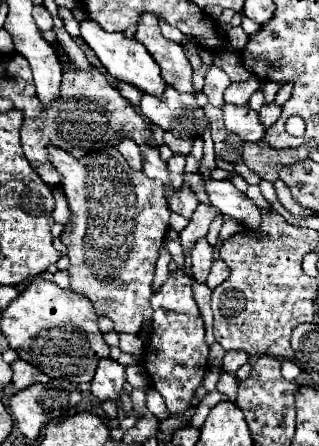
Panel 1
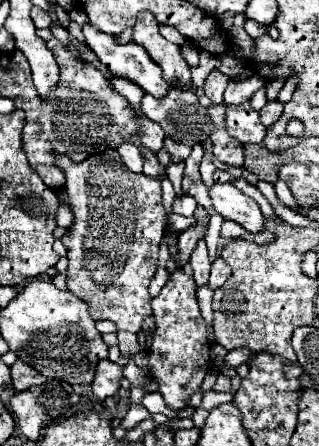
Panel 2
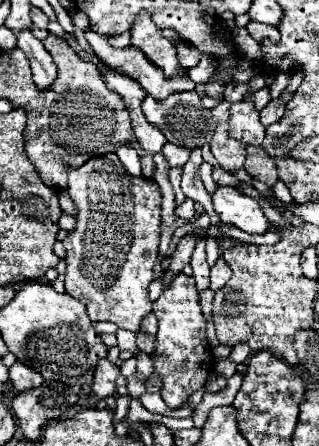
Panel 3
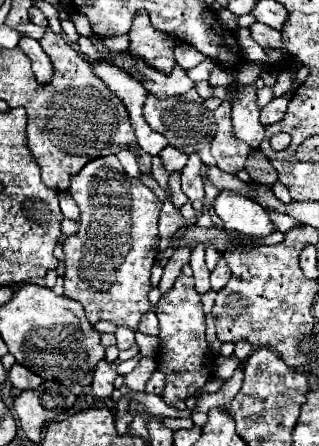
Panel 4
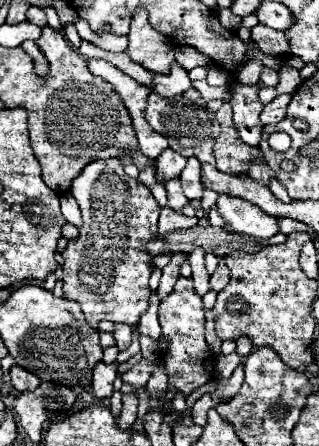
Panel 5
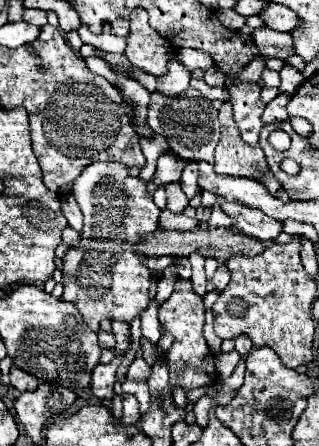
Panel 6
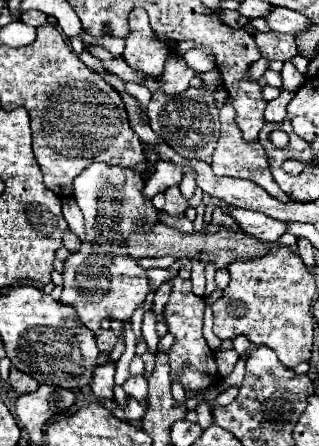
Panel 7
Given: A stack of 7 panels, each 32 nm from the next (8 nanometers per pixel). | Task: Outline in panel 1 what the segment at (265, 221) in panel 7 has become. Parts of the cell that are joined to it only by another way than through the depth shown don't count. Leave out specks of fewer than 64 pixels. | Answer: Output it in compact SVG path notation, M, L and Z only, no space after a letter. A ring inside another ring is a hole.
M204 180L204 188L210 196L212 206L218 208L220 214L230 216L248 230L260 228L262 214L258 206L246 194L236 190L236 186L230 180Z

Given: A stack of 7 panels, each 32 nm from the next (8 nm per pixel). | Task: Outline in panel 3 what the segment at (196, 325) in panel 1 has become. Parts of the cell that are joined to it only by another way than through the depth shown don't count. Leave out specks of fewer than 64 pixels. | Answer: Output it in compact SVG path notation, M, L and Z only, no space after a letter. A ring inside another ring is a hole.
M178 274L154 302L154 314L158 318L158 334L152 362L156 366L156 374L160 374L164 382L160 394L170 408L180 408L180 404L186 404L188 398L206 384L212 372L212 350L206 340L206 320L202 316L200 296L192 276Z

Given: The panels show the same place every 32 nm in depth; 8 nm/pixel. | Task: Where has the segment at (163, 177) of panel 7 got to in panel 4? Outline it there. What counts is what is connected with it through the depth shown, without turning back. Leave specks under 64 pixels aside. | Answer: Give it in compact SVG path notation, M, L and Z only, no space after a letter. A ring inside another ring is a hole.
M166 146L162 152L160 152L160 160L162 160L162 166L166 168L168 174L172 172L182 172L182 168L186 166L186 160L188 156L172 146Z

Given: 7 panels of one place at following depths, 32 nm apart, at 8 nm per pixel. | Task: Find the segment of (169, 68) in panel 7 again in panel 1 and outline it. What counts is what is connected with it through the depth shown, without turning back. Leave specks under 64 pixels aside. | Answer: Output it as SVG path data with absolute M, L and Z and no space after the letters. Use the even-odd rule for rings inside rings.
M84 20L80 22L80 32L82 38L86 40L86 44L96 52L98 60L104 64L104 68L108 70L108 74L116 80L124 80L130 82L134 86L138 86L142 92L148 92L152 96L160 96L160 92L164 92L164 88L168 84L164 84L162 76L160 76L160 66L152 60L152 56L148 56L146 48L136 42L134 38L126 38L122 32L104 32L96 22L92 20Z

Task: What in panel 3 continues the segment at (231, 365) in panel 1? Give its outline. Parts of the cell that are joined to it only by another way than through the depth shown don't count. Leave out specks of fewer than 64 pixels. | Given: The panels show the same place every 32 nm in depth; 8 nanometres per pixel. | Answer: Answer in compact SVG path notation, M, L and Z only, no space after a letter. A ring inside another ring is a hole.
M238 344L238 346L234 346L234 350L230 354L230 360L242 364L242 362L248 360L248 356L250 356L250 346L248 344Z

